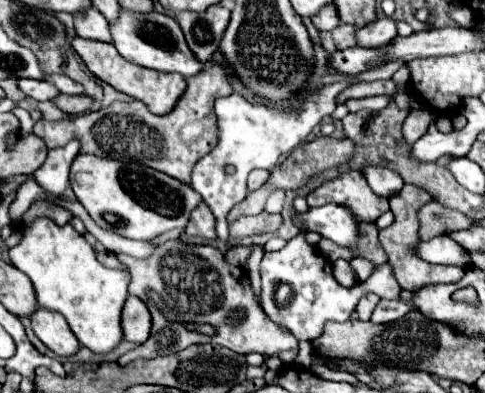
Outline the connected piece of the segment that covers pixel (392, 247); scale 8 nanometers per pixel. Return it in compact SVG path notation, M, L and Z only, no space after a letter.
M404 185L402 193L398 193L396 197L390 199L390 211L394 213L394 223L386 229L380 231L380 243L388 255L388 263L398 279L398 283L408 289L408 291L416 291L428 285L438 285L438 283L458 283L464 275L464 269L460 267L446 267L446 265L432 265L426 263L424 259L418 259L418 255L414 255L414 247L418 247L418 211L422 205L426 205L430 201L430 193L422 191L422 187L414 187L414 185Z

